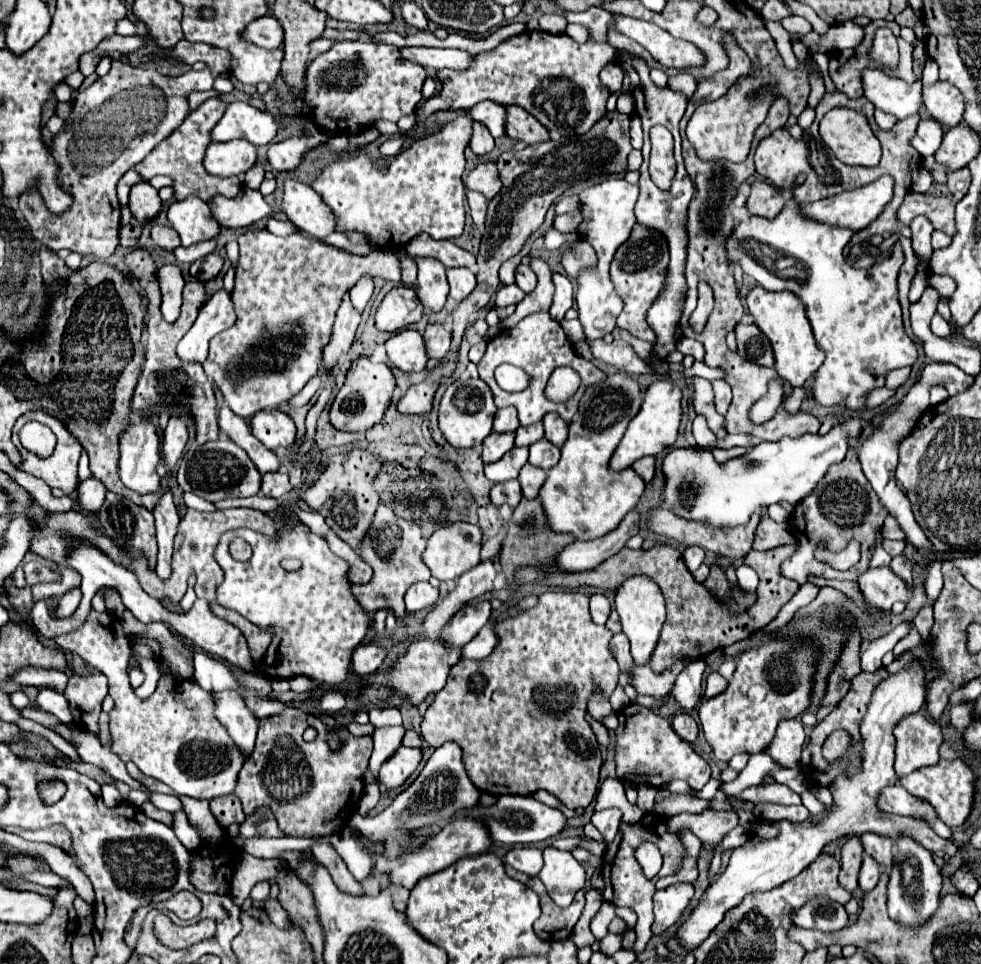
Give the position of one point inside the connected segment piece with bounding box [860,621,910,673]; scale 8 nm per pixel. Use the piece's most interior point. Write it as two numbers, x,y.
870,659

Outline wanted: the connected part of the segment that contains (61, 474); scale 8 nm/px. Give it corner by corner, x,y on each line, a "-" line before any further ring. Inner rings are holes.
28,411
28,413
24,413
24,415
16,421
16,425
14,425
14,429
12,429
12,443
16,445
16,449
18,449
20,455
22,455
20,469
24,469
26,473
30,473
30,475
34,475
34,477
46,481
48,487
58,487
58,489
62,489
66,495
72,495
72,493
74,493
74,489
76,489
76,485
78,485
78,473
76,473
76,467
78,467
78,459
80,459
80,453
82,453
82,445
80,445
80,441
78,441
78,439
64,427
64,423
56,421
52,415
48,415
48,413
44,413
44,411
-
24,419
40,421
40,423
48,425
48,427
54,431
54,435
58,437
58,443
56,443
56,449
54,449
54,455
52,455
52,457
48,457
48,459
40,459
40,457
36,457
34,453
26,451
26,449
20,445
18,431
20,431
20,427
24,425

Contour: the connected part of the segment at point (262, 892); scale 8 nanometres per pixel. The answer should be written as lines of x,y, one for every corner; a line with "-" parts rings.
262,881
262,883
254,885
254,889
250,891
250,897
252,897
254,901
266,901
268,895
270,895
270,883
268,883
268,881

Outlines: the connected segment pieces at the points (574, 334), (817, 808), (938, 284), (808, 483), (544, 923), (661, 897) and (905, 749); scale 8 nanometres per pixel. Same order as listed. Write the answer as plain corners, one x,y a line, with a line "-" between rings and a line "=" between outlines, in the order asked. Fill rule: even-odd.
564,319
560,325
562,325
562,329
566,331
566,335
568,335
568,339
570,339
572,343
586,339
584,329
582,329
582,323
580,323
578,319
574,319
574,321
566,321
566,319
=
804,791
804,793
802,793
802,803
804,803
804,807
806,807
812,815
824,815
824,813
826,813
826,807
824,807
810,791
=
933,274
930,279
930,285
942,295
942,297
950,297
952,291
956,289
956,283
952,283
952,279
948,276
939,276
=
848,419
846,423
836,425
834,429
830,429
830,433
824,435
824,437
804,435
800,439
784,437
782,441
776,441
776,443
760,443
758,447
754,447
744,457
732,459
724,465
718,465
710,451
674,449
674,451
670,451
670,455
662,463
662,469
664,469
664,475
666,475
664,503
670,503
672,511
680,517
692,519
692,521
708,521
716,529
736,527
736,525
748,523
750,515
754,511
760,511
762,505
780,503
780,501
790,501
790,503
796,505
798,501
802,501
816,487
816,483
826,475
830,465
840,463
844,459
844,455
848,451
846,439
854,437
860,431
860,427
862,427
860,419
=
506,867
506,873
512,879
518,879
520,883
524,883
526,887
532,887
536,891
536,895
540,897
542,915
534,923
536,935
544,941
558,941
558,939
570,937
570,933
572,933
574,925
578,923
582,909
584,909
584,891
578,891
572,905
562,909
562,907
556,907
556,903
552,903
552,899
546,893
546,887
542,885
542,881
538,877
528,877
524,873
518,873
512,867
=
676,883
676,885
670,885
668,889
656,891
656,903
654,903
656,919
652,925
656,935
664,933
668,927
672,927
680,919
692,895
694,895
692,883
=
924,711
902,717
894,727
896,737
896,773
908,775
924,765
938,763
940,725
930,721

